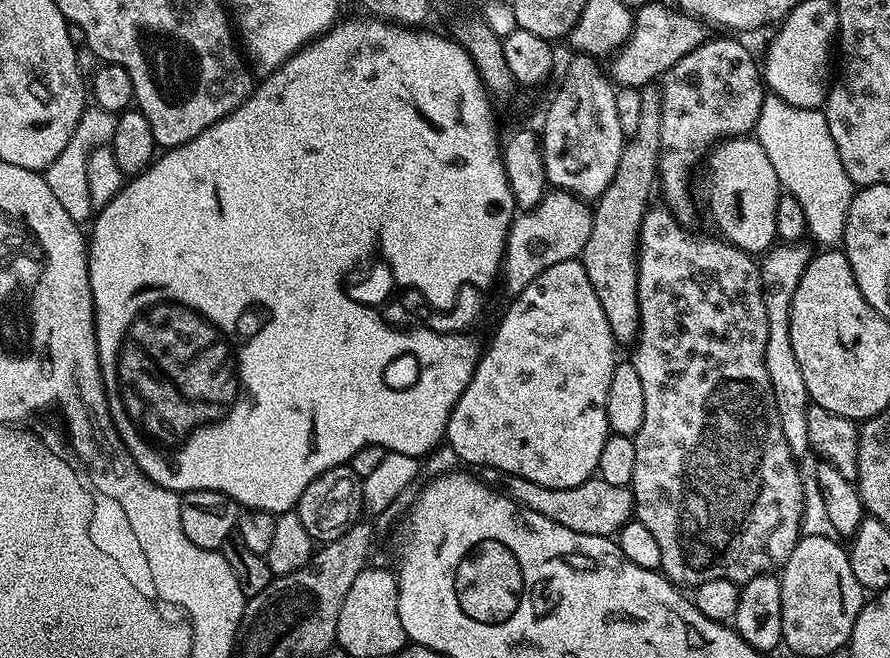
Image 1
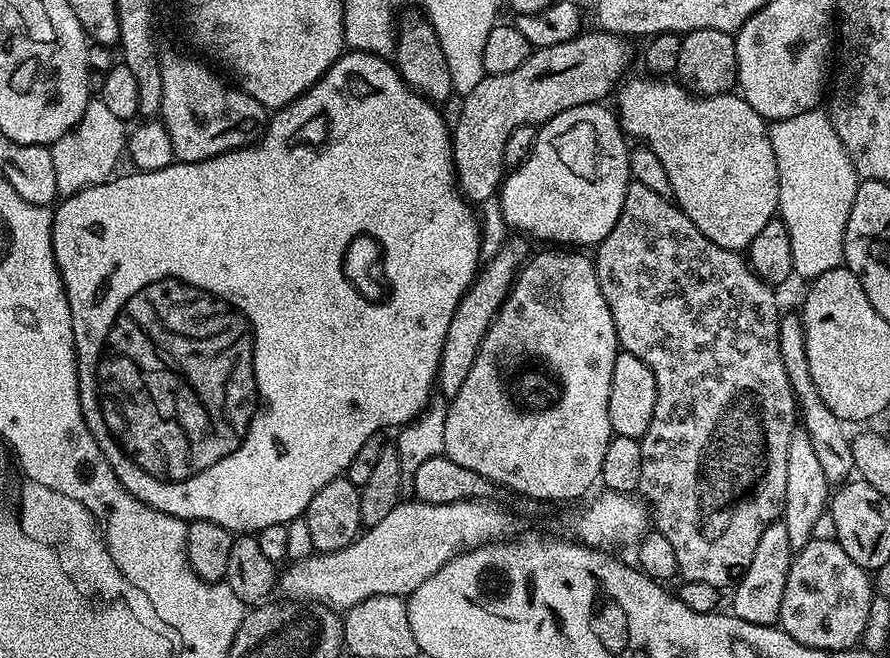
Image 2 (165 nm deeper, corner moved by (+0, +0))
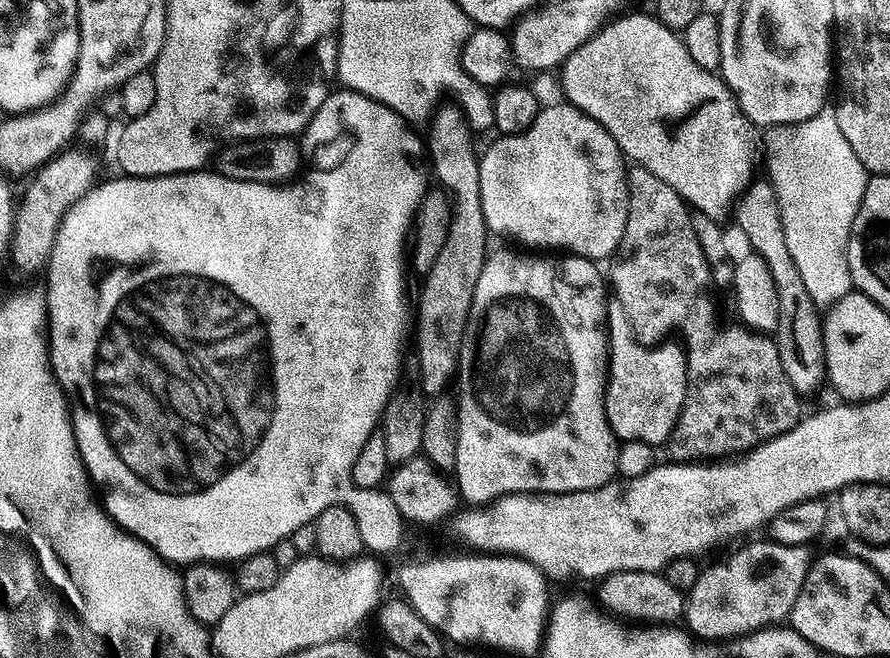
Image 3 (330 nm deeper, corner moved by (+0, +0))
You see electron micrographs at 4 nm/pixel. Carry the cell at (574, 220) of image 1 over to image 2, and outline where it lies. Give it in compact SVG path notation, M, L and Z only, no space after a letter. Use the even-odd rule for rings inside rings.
M524 238L516 239L520 240L506 241L493 254L492 261L489 264L487 261L483 265L482 271L472 281L472 287L460 299L460 304L454 310L454 318L450 318L450 326L440 355L440 368L436 371L438 392L445 398L456 396L458 390L462 390L462 382L466 382L466 377L470 375L474 358L478 358L478 350L482 346L485 334L488 333L488 327L504 305L504 300L512 289L512 281L516 279L522 265L529 259L529 241Z

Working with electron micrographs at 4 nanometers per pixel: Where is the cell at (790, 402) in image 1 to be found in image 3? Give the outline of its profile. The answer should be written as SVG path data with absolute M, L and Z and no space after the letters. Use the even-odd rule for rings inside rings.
M806 544L783 546L780 552L736 552L729 560L704 568L694 586L686 592L683 623L693 636L709 642L727 642L738 636L747 636L760 628L770 628L787 621L794 602L798 602L798 590L806 582L806 574L814 559L813 549Z

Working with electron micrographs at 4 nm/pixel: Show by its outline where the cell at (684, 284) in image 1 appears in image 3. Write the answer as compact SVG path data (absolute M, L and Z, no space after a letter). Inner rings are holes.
M639 166L629 167L626 230L618 242L616 251L610 257L612 265L609 266L608 272L606 268L606 280L610 285L610 292L614 297L615 303L620 305L624 316L630 322L632 335L636 337L640 344L656 346L661 342L667 341L671 337L668 336L671 332L680 332L681 338L679 337L679 339L682 341L684 355L688 357L688 393L684 399L678 422L666 441L666 449L668 448L669 454L672 455L669 457L676 462L716 462L721 458L732 458L737 454L747 454L759 444L765 444L767 440L772 440L774 437L782 435L783 432L790 431L802 419L802 411L800 412L802 400L794 390L794 386L790 386L790 382L782 370L782 358L778 358L778 346L771 335L754 332L740 322L728 324L725 328L720 325L720 320L716 317L716 304L712 301L712 288L714 289L712 268L708 265L707 258L702 254L702 246L698 246L698 238L694 234L694 230L688 225L689 211L689 205L685 204L683 198L674 190L674 186L668 186L666 182L662 182L662 178L656 178L654 174L650 174L650 170Z

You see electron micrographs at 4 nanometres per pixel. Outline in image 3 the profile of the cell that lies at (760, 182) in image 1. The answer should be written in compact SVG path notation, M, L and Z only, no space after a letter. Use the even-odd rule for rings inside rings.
M636 12L633 16L622 14L617 18L610 20L600 31L588 39L585 44L578 46L570 58L566 58L562 67L559 69L560 84L564 87L563 99L574 105L578 110L585 112L594 122L598 122L618 142L620 151L633 165L650 170L656 178L662 178L668 186L674 186L674 190L683 198L685 204L691 206L695 211L706 214L710 218L720 220L724 215L733 211L734 205L744 189L752 183L754 173L752 173L752 159L758 156L758 128L748 119L748 115L740 108L740 103L736 101L736 96L728 89L728 85L716 72L702 70L694 58L686 50L683 39L677 33L671 32L666 26L662 26L656 20L655 15L648 14L643 16L642 13Z

